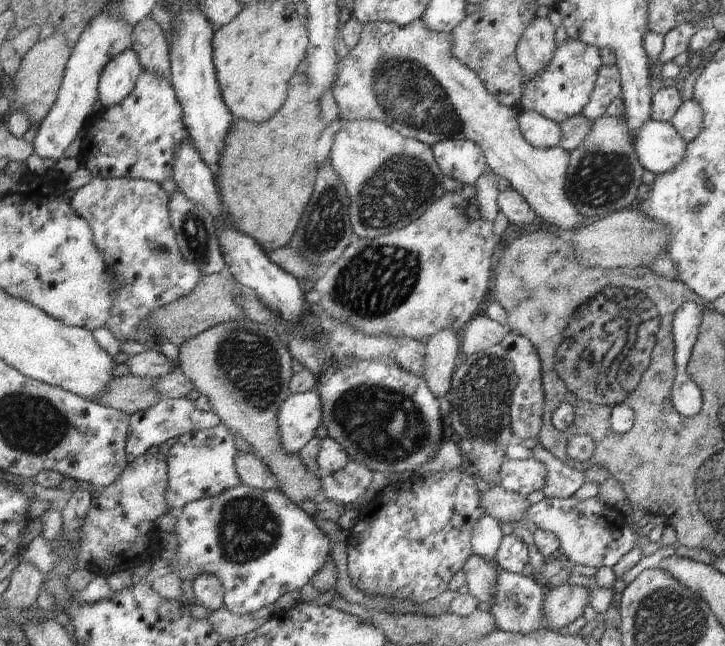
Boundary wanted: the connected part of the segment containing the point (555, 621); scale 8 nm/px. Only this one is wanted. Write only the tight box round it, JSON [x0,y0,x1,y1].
[545,585,591,628]

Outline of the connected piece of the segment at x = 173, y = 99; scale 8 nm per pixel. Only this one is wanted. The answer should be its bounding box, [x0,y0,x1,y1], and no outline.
[78,70,188,184]

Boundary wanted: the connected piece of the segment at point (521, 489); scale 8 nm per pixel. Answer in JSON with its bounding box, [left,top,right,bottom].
[499,458,547,496]

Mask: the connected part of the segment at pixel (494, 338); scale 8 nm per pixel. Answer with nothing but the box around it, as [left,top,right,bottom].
[461,314,510,356]

